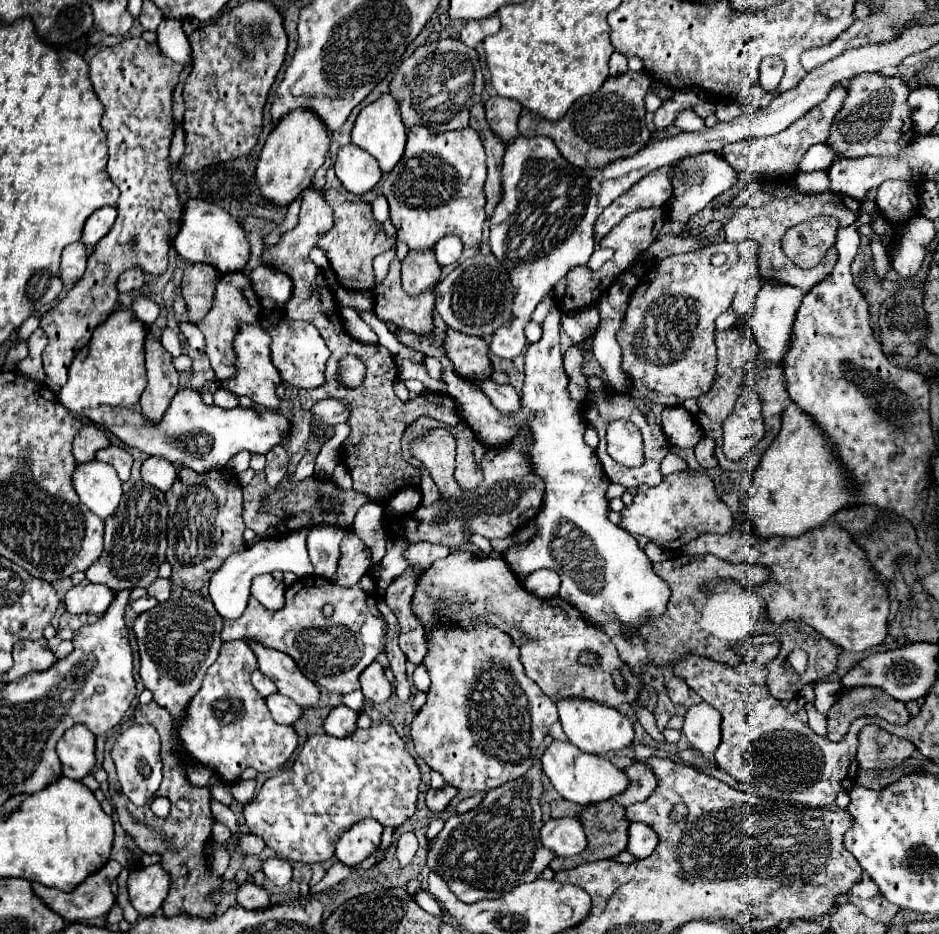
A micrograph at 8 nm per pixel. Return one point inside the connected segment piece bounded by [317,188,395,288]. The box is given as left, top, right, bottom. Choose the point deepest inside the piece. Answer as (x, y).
(355, 239)

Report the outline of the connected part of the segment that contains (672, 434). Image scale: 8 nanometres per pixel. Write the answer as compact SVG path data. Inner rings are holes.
M683 406L665 408L661 414L661 428L669 444L681 450L695 448L697 442L703 438L703 430L699 428L695 416L687 412Z

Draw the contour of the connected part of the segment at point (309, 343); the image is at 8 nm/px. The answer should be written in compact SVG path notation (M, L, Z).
M283 310L265 314L261 318L261 322L263 322L261 326L273 338L271 362L279 370L281 380L285 384L295 386L295 388L317 388L317 386L325 384L325 364L327 364L331 352L325 346L323 338L319 336L319 332L313 324L307 324L301 320L291 320L287 316L283 316Z

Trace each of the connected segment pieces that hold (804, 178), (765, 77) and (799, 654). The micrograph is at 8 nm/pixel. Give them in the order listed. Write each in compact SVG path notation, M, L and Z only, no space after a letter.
M825 172L799 174L795 178L795 186L799 192L805 192L805 194L821 194L821 192L829 190L829 178Z
M777 56L765 57L759 70L759 81L765 90L775 90L784 76L785 64Z
M796 649L788 655L788 661L792 668L798 672L806 670L807 667L807 653L802 649Z

